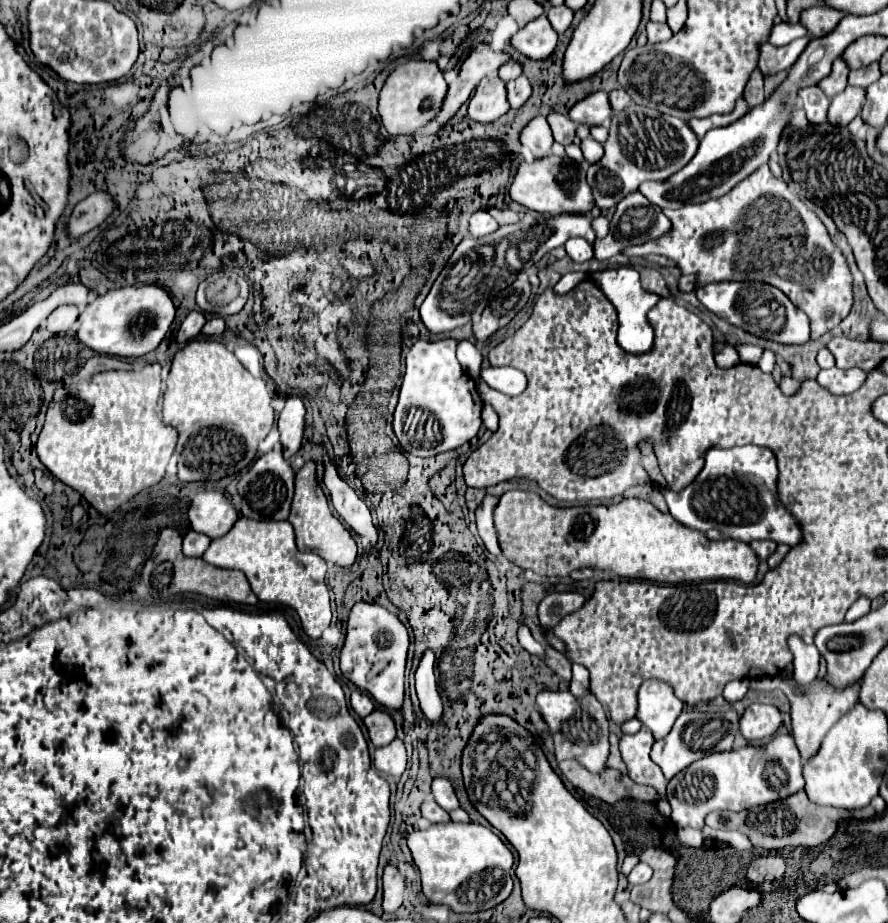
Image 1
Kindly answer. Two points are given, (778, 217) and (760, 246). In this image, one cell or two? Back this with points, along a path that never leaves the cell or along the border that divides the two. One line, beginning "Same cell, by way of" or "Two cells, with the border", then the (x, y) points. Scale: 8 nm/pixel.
Same cell, by way of (762, 230)

